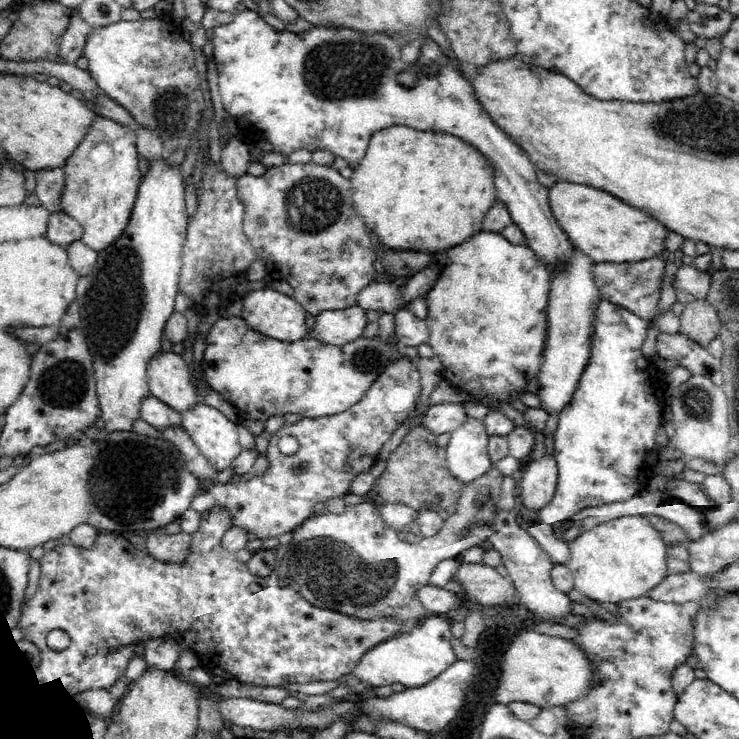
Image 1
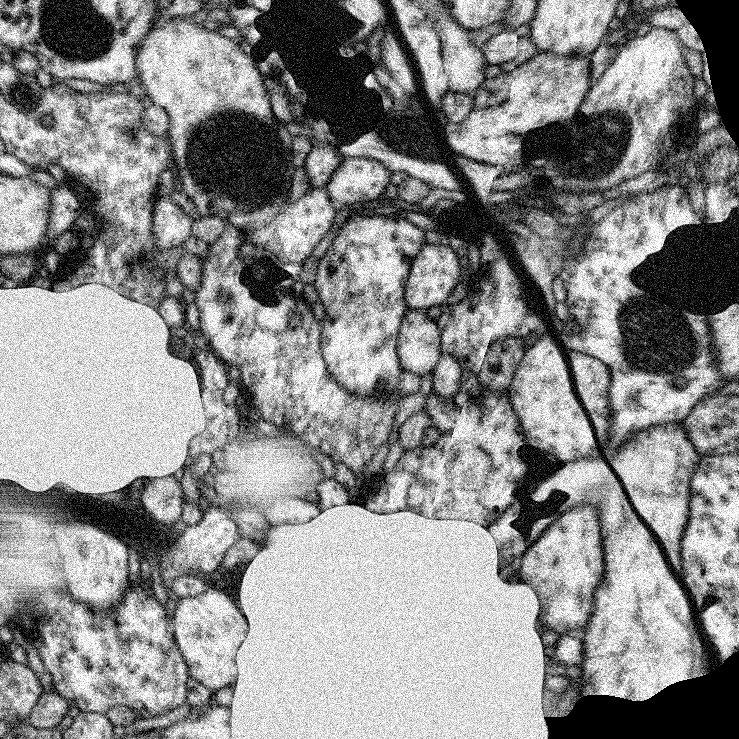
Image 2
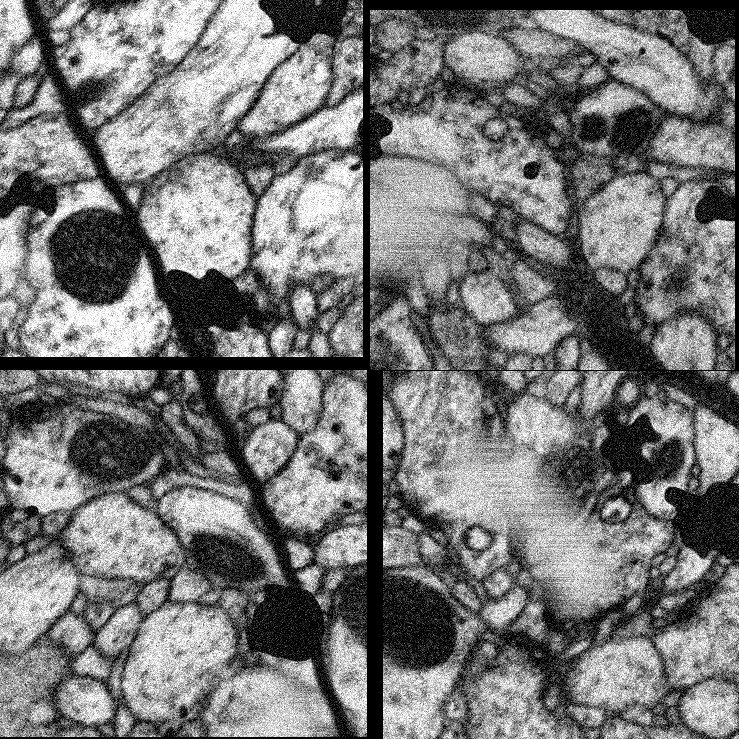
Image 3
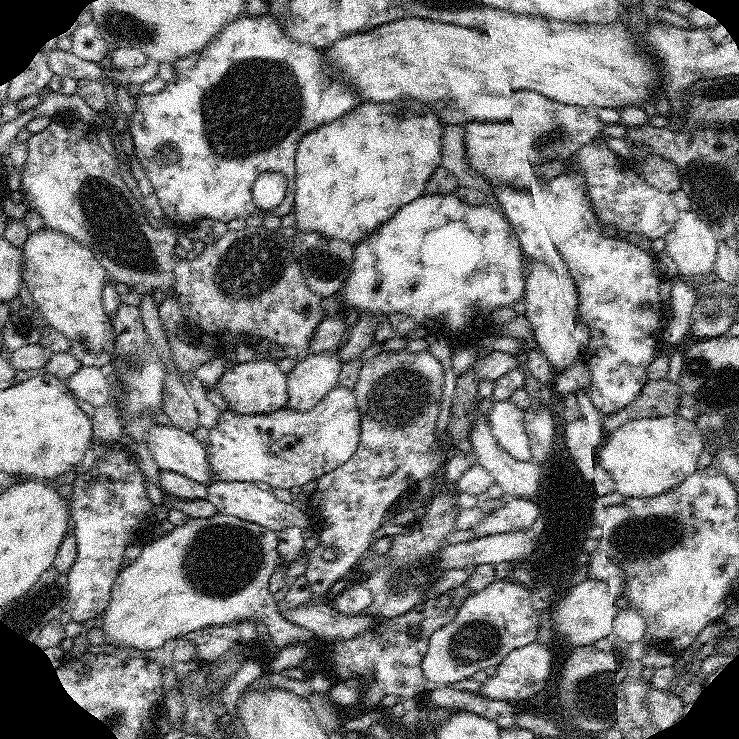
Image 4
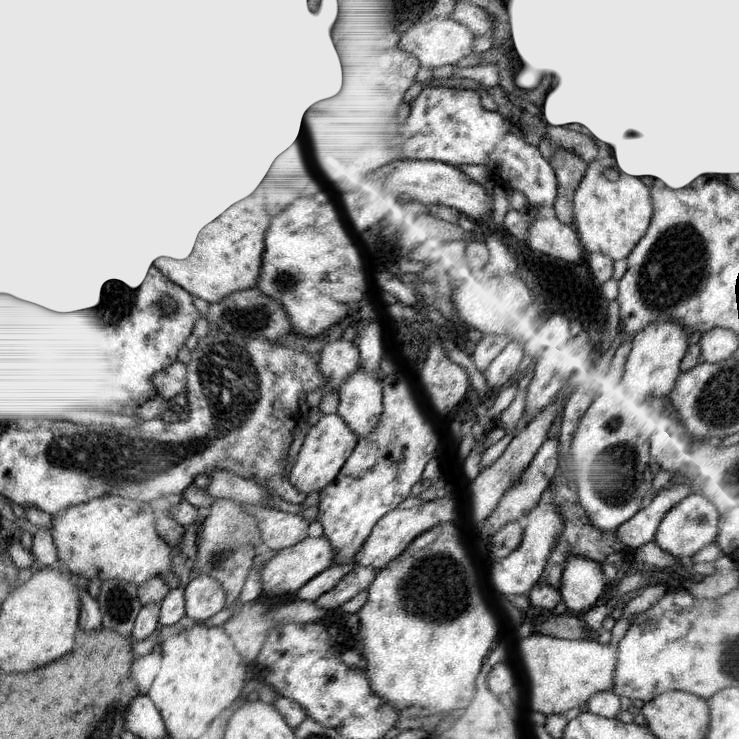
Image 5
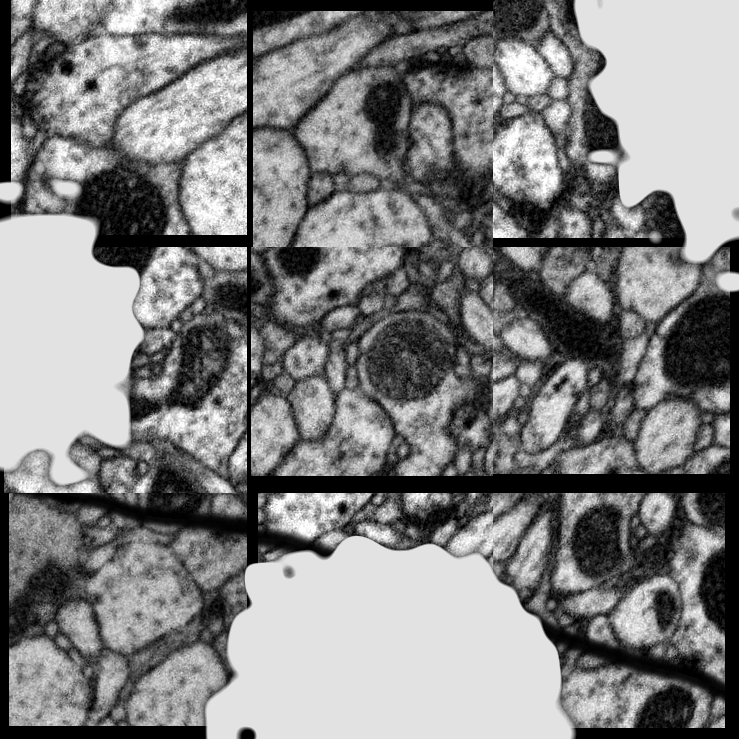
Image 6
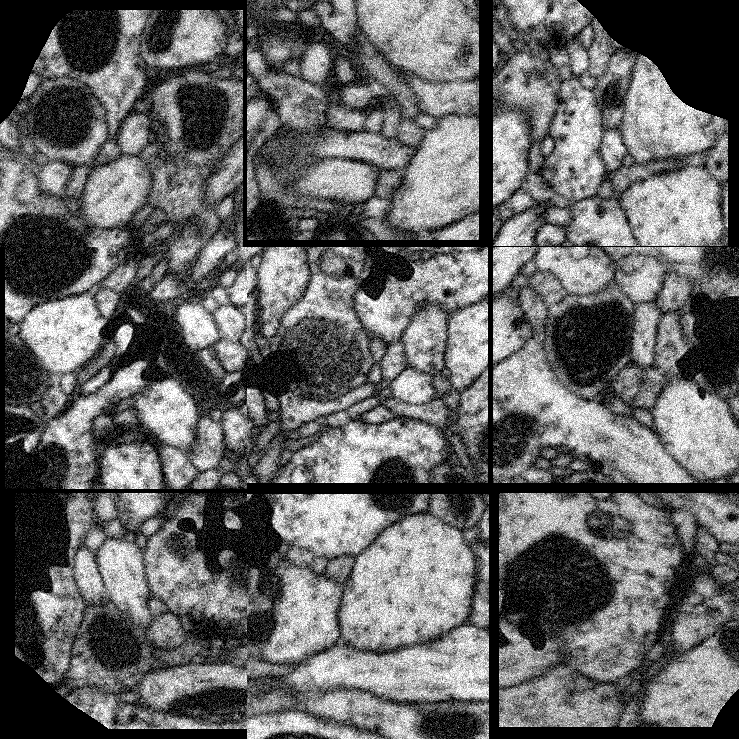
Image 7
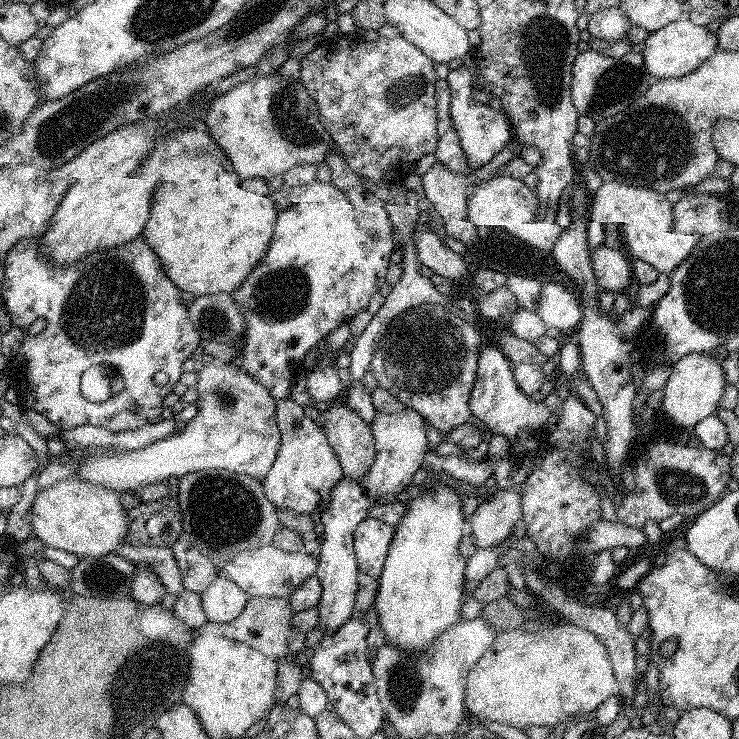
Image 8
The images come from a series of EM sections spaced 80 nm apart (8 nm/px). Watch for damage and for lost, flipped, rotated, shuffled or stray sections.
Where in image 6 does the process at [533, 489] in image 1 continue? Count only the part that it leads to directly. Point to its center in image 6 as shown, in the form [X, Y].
[588, 292]

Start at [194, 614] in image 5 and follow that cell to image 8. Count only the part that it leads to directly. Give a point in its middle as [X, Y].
[224, 600]

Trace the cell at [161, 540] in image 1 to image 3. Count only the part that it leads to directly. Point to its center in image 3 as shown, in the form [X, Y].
[500, 613]

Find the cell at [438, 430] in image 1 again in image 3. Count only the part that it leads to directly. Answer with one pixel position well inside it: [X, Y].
[438, 274]

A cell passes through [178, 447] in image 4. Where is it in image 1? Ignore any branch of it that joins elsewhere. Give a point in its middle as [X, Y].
[172, 383]

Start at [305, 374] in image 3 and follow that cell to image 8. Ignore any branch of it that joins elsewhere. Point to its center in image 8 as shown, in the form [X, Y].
[352, 437]

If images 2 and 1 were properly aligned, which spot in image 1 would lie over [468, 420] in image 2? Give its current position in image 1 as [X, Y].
[442, 290]

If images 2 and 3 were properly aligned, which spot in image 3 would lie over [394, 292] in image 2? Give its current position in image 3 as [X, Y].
[304, 447]

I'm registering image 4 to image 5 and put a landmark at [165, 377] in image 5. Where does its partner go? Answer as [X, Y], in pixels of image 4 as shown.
[209, 224]

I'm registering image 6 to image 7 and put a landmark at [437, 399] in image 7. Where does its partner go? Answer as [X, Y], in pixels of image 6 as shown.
[282, 360]

